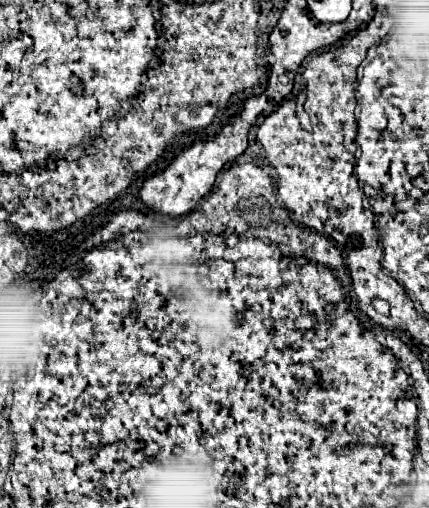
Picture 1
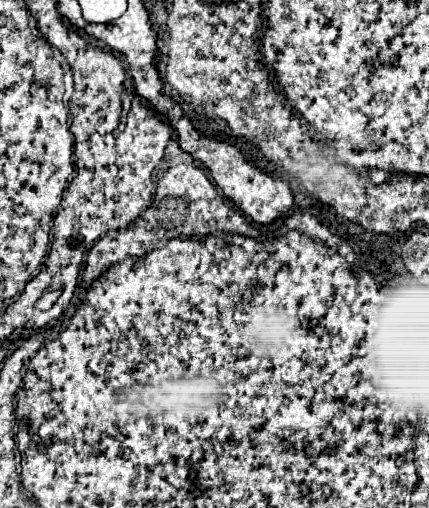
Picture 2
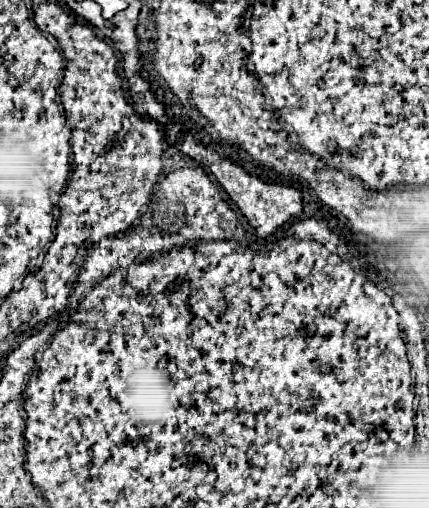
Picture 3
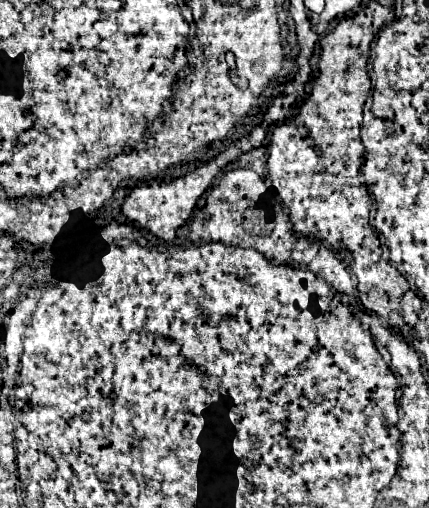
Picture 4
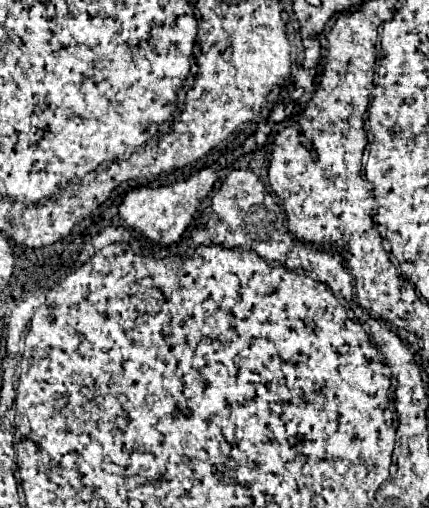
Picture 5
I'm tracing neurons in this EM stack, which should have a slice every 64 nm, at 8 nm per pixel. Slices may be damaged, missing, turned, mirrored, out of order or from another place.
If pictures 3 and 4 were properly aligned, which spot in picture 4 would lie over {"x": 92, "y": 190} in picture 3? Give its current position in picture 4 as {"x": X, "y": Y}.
{"x": 336, "y": 190}

